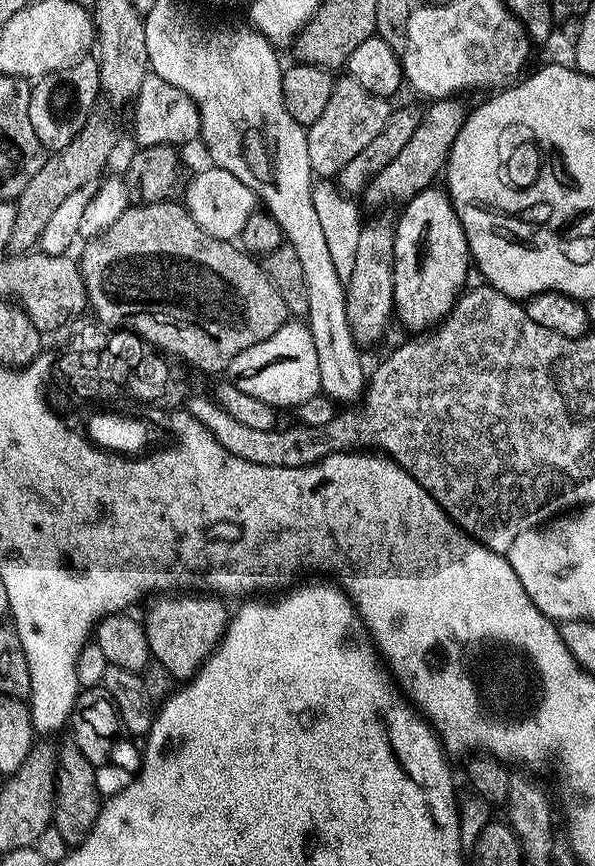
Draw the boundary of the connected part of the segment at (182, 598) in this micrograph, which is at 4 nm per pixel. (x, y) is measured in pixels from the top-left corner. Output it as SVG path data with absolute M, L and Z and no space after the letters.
M160 594L152 602L148 608L148 617L142 620L146 642L150 642L152 660L166 666L173 681L187 682L208 660L208 655L220 645L228 628L230 608L215 594Z

